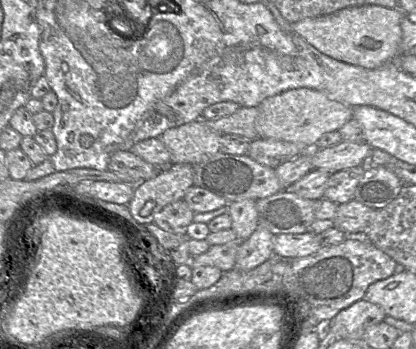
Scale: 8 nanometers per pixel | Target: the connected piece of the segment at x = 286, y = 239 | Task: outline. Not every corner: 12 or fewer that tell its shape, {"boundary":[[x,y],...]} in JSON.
{"boundary":[[278,234],[273,254],[296,259],[323,245],[317,234]]}

